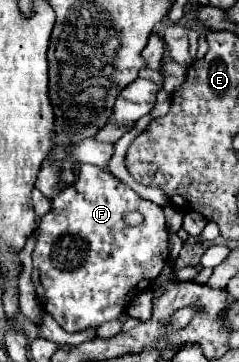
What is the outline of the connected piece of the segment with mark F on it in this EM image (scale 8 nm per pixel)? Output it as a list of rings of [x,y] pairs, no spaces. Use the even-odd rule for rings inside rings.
[[[81,164],[79,170],[77,184],[55,194],[49,214],[37,222],[31,274],[43,310],[67,332],[79,332],[89,326],[97,328],[103,322],[117,318],[129,306],[133,296],[155,282],[169,258],[169,230],[161,206],[139,198],[127,184],[97,166]],[[127,210],[139,210],[145,220],[139,226],[127,226],[123,222],[123,212]]]

